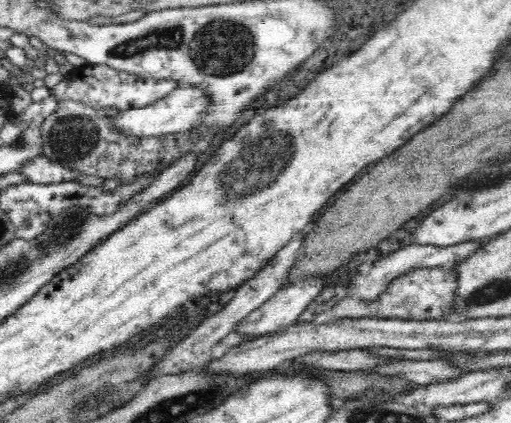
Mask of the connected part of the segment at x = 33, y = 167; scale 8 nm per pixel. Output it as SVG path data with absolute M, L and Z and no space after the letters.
M42 154L26 162L22 167L19 167L17 171L26 178L27 183L33 184L69 182L80 175L78 170L61 166L58 162L53 162Z

